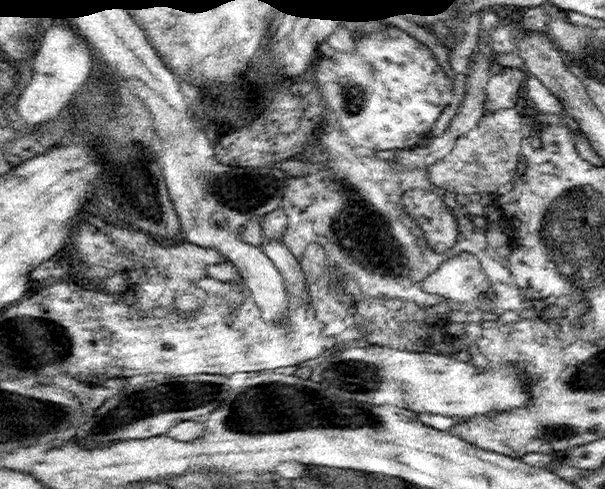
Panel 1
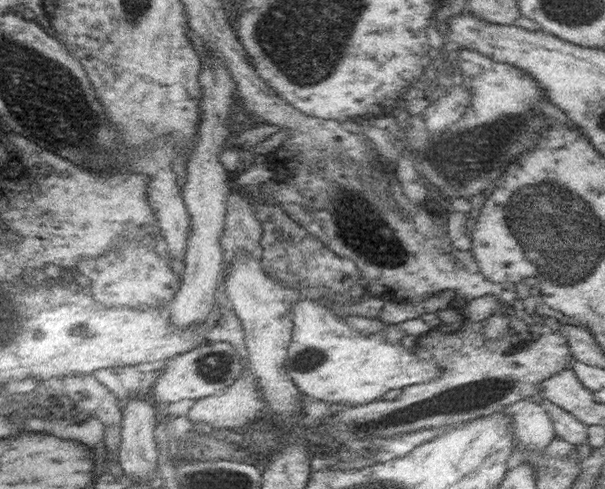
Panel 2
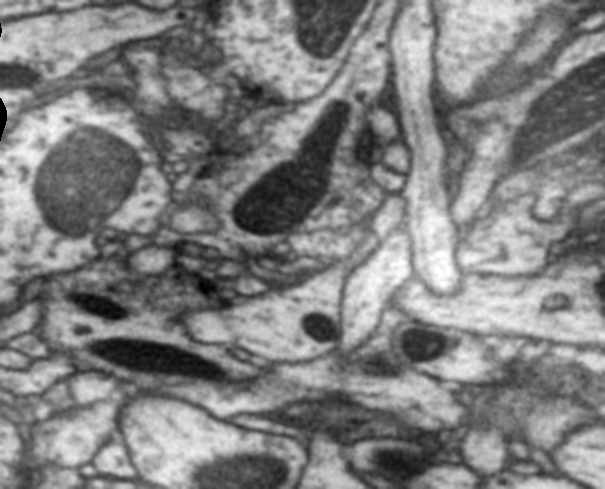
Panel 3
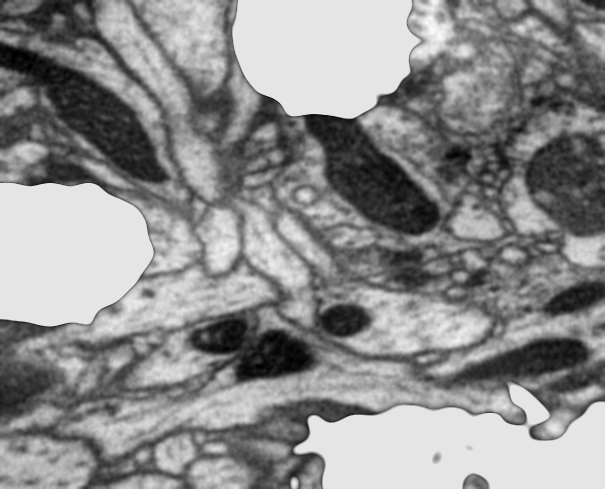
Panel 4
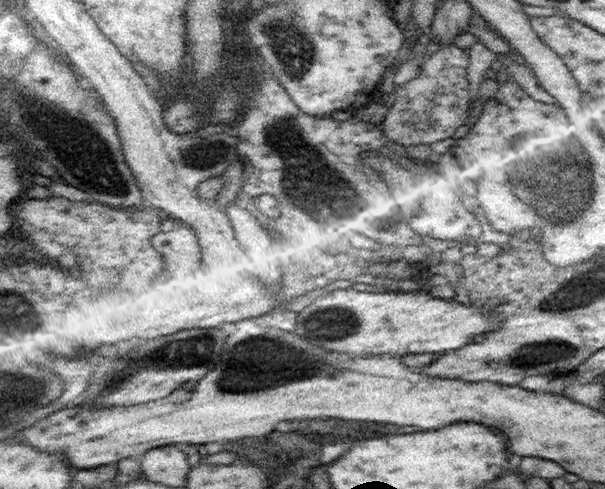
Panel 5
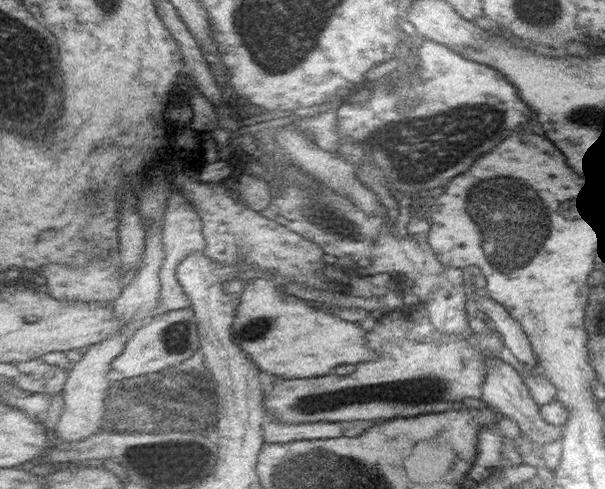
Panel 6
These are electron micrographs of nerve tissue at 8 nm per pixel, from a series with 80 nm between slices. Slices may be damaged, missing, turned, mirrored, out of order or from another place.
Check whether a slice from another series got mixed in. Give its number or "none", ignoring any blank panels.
none

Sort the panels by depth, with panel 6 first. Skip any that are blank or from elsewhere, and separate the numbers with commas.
6, 2, 3, 4, 5, 1

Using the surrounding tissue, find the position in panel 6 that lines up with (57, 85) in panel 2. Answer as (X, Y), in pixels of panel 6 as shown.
(26, 51)

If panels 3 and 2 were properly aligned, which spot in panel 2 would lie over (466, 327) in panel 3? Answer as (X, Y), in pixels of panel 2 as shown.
(167, 349)

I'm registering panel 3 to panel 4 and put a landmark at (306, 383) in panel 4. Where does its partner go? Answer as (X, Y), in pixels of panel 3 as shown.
(346, 388)

